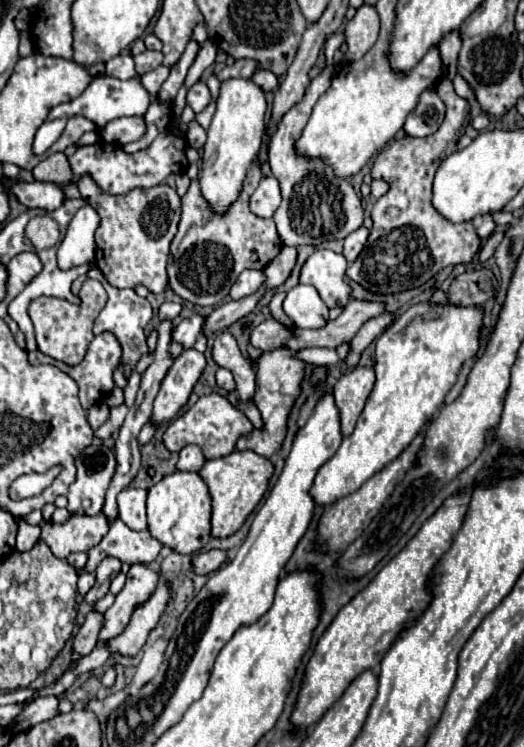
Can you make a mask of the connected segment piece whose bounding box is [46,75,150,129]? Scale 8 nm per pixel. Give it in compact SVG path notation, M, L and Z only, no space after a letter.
M104 75L104 77L94 77L94 79L90 81L90 85L86 87L86 91L84 91L80 97L72 99L72 101L68 101L68 103L56 105L56 107L50 111L50 115L48 115L46 121L56 121L56 119L62 119L62 117L66 117L66 121L68 121L70 117L82 115L82 117L90 119L98 129L104 129L106 123L110 123L110 121L114 121L114 119L118 119L118 117L134 117L134 115L136 115L136 117L144 117L148 105L150 105L150 95L148 95L148 91L140 85L140 77L132 77L132 79L122 81L122 79Z

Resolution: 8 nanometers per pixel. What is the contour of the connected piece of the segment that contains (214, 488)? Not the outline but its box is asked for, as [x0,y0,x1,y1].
[198,451,274,537]

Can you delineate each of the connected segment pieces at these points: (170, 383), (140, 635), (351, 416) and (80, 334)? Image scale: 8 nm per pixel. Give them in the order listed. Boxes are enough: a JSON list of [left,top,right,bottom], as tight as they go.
[[152,349,206,425],[108,579,170,657],[332,367,374,437],[28,283,108,365]]

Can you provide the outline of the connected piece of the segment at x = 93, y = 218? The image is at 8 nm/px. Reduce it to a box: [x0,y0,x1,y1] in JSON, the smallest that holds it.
[58,205,100,269]

